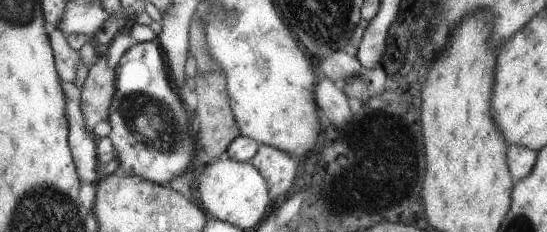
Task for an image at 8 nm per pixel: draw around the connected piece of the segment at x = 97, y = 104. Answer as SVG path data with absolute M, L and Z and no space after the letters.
M107 55L99 57L89 68L89 73L81 89L81 111L86 128L93 133L96 122L106 120L111 114L110 102L114 94L114 80L117 72L108 66Z

